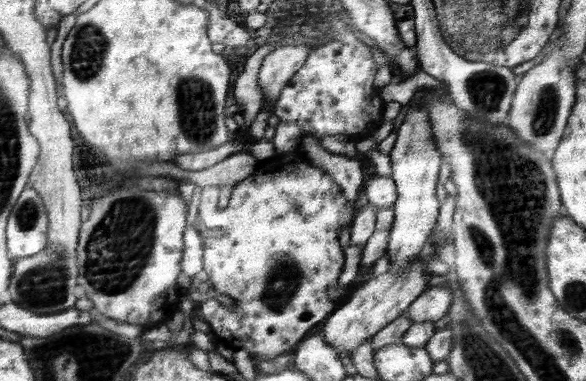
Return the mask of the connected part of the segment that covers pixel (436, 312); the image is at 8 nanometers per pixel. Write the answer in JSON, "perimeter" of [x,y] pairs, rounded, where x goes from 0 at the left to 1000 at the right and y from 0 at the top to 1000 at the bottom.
{"perimeter":[[[739,751],[725,761],[695,811],[693,829],[705,845],[744,845],[766,819],[773,798],[773,759]]]}

